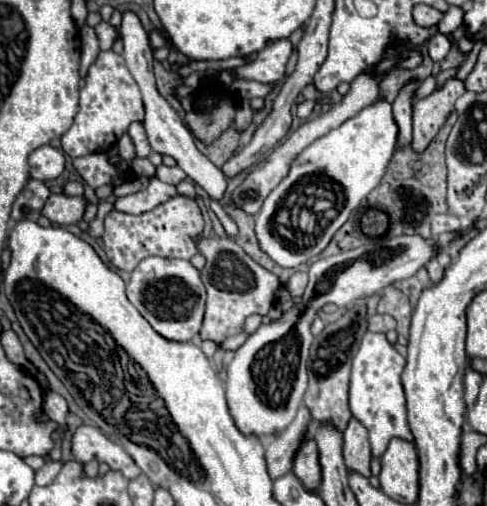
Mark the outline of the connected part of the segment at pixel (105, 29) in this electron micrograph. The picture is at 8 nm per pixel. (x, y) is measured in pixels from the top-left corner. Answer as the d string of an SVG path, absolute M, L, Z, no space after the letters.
M100 22L94 30L96 30L96 36L100 40L100 50L110 50L112 44L120 38L118 30L112 24L108 24L108 22Z

